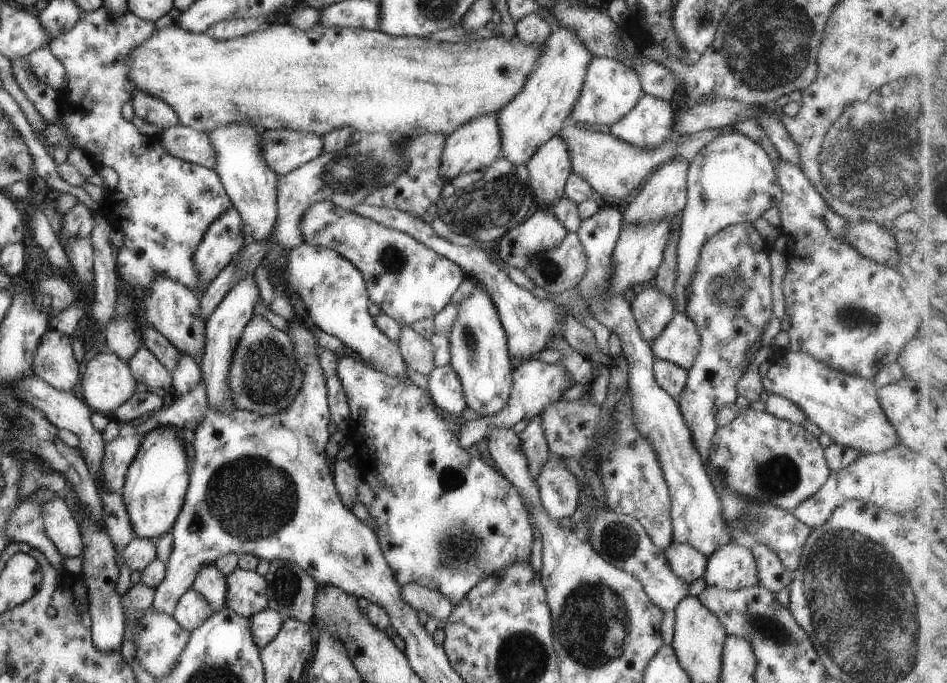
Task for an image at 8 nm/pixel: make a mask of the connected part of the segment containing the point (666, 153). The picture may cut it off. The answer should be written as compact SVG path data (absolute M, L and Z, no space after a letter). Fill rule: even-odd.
M566 122L557 132L557 136L565 142L565 146L569 150L572 172L578 174L591 186L600 201L614 203L625 198L631 190L637 188L661 162L673 159L674 156L681 156L689 162L698 150L721 134L721 130L718 129L707 129L684 135L672 134L661 146L655 146L653 150L649 150L649 148L639 148L639 146L631 146L627 142L621 142L608 133L581 130L581 128Z

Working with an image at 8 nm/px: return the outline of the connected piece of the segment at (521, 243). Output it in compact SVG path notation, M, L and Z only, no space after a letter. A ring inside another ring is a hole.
M534 207L517 226L503 234L496 256L507 266L523 272L533 254L561 244L567 233L551 211Z

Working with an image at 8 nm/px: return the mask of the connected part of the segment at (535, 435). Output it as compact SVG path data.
M537 412L535 416L532 416L527 426L517 434L517 438L519 438L521 450L527 458L529 476L535 482L541 466L547 462L547 457L550 455L543 428L541 428L541 414Z

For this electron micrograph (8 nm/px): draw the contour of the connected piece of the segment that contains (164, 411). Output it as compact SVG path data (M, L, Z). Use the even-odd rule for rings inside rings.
M203 377L193 386L193 390L180 394L171 404L161 407L158 412L151 414L145 422L135 426L135 432L144 435L155 426L170 425L178 428L181 433L189 434L201 422L207 410L207 394Z

